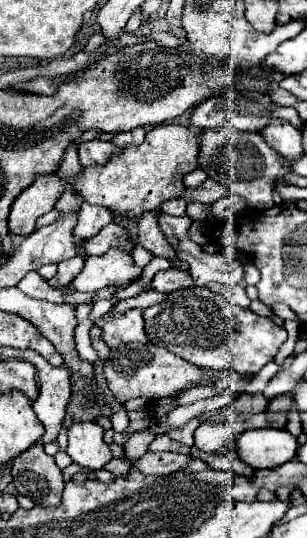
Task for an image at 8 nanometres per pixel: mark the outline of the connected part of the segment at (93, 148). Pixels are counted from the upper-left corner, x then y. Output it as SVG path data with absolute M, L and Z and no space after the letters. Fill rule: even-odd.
M91 140L91 142L83 142L79 146L79 162L83 168L95 166L95 164L105 164L113 154L117 154L121 148L113 146L111 142L103 142L103 140Z

